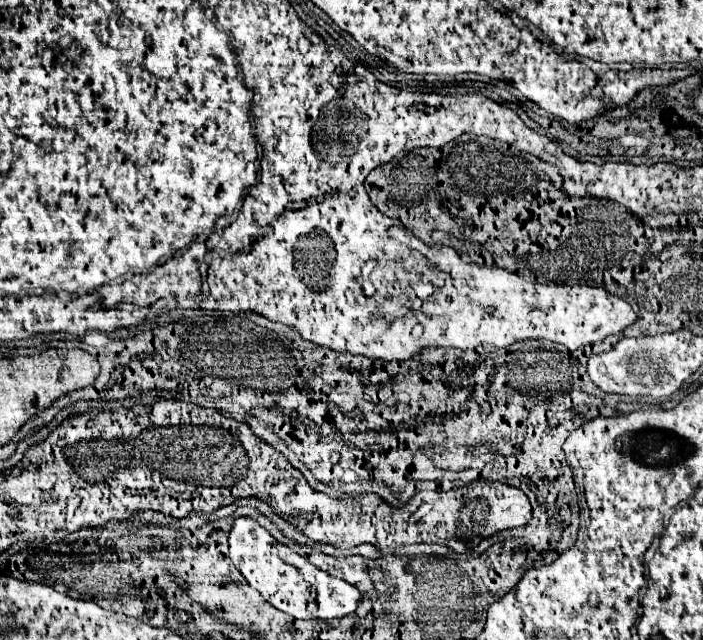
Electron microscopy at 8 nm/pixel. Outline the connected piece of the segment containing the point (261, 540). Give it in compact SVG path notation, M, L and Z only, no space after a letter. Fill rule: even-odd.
M245 515L235 517L229 533L229 555L233 565L241 571L241 575L249 581L251 587L255 587L273 607L297 619L313 619L313 617L331 619L351 615L361 599L357 587L345 583L343 579L331 577L329 573L311 565L307 557L297 555L287 545L279 543L253 517Z

